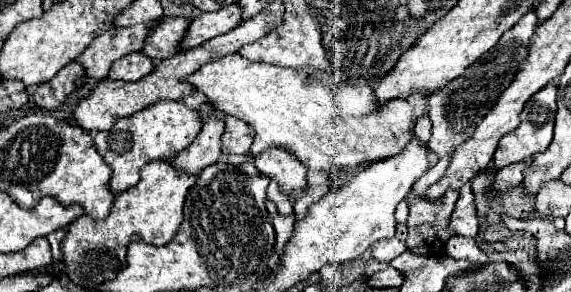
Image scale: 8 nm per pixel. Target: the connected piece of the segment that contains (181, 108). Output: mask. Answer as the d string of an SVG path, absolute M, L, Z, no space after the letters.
M160 100L132 116L118 120L110 130L98 132L94 138L96 150L114 170L114 174L108 182L110 190L120 194L120 192L132 188L134 184L138 184L138 180L140 180L138 172L144 164L154 162L154 160L174 158L196 138L200 128L202 128L202 122L200 122L200 116L196 114L196 110L190 110L182 102Z

